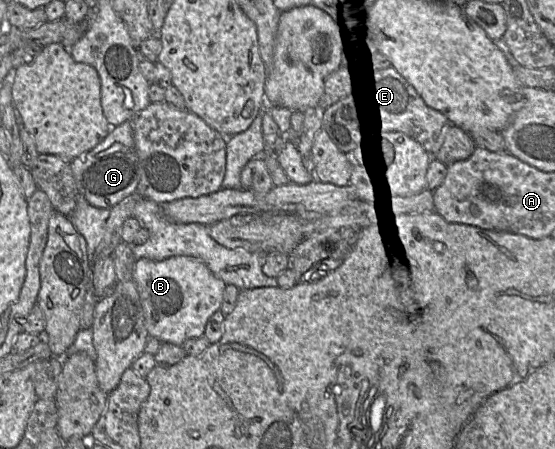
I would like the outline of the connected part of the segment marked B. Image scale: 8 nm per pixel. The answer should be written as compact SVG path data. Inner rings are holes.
M192 256L162 261L136 259L132 280L140 296L148 335L180 347L187 339L204 336L208 319L220 309L226 287L203 261Z

